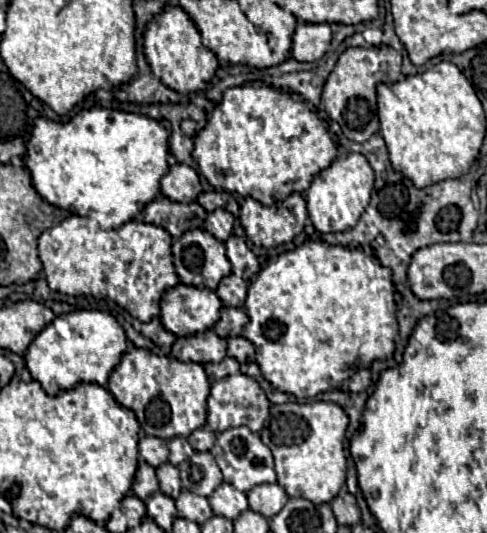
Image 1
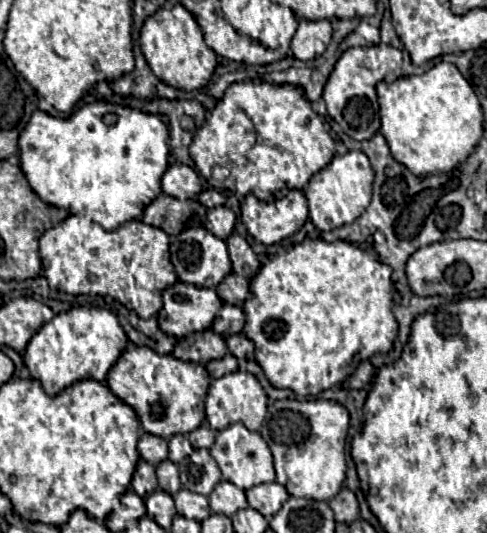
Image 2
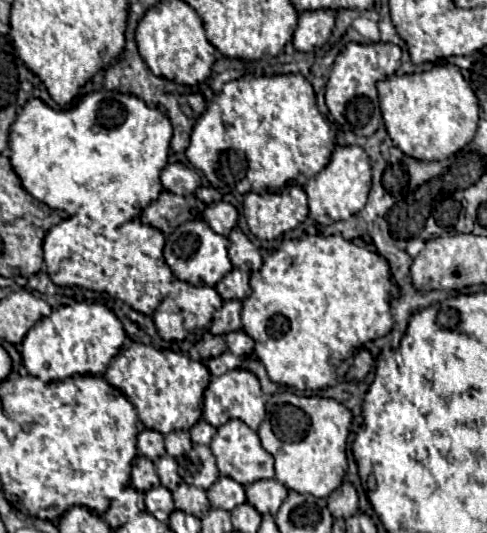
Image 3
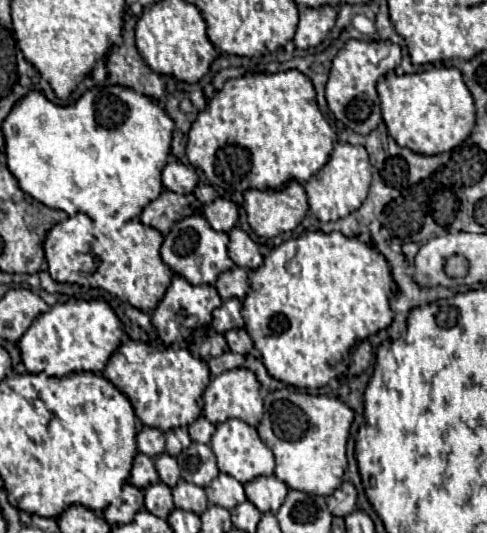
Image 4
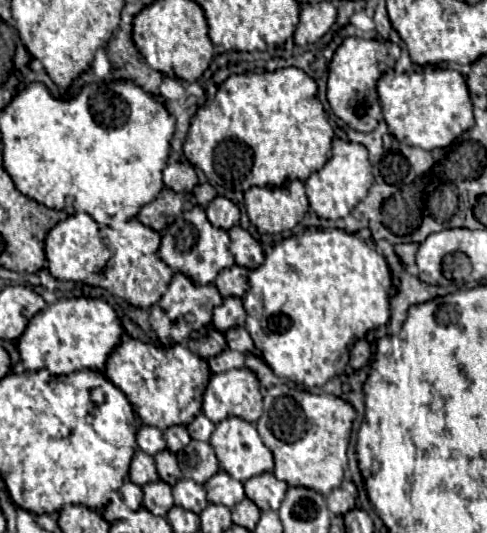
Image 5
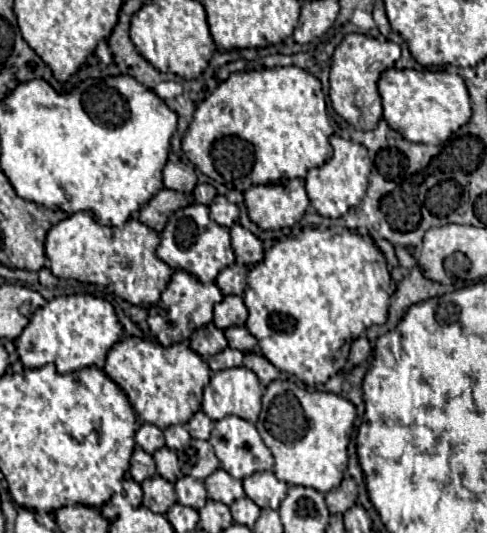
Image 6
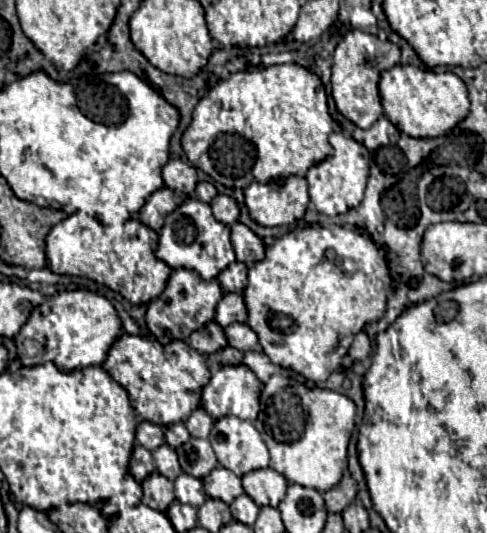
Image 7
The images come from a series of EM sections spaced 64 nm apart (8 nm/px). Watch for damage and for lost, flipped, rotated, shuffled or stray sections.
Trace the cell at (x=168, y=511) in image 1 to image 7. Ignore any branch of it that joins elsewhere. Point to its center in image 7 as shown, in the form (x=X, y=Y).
(x=158, y=492)

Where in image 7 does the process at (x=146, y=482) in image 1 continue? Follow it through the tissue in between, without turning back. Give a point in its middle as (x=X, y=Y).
(x=142, y=465)

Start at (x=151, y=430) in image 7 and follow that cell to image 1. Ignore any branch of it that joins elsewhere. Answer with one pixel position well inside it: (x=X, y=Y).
(x=154, y=450)

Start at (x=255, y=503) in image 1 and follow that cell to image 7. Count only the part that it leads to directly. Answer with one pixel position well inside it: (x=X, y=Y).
(x=267, y=487)

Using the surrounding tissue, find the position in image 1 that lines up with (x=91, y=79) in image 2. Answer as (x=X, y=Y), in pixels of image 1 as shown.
(x=91, y=79)

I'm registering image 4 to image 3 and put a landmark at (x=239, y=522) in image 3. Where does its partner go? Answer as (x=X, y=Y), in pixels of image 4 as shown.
(x=239, y=522)

